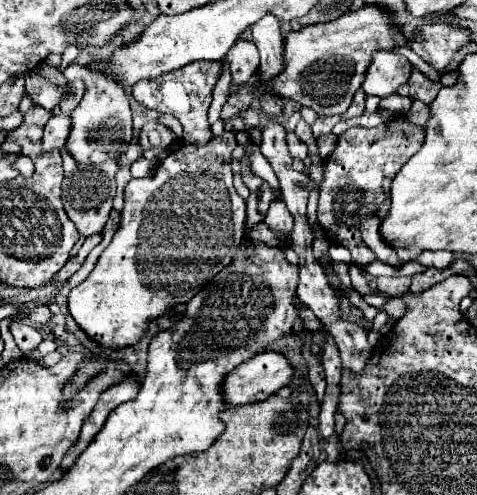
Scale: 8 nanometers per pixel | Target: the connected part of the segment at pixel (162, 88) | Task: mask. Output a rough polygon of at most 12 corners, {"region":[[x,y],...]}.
{"region":[[194,62],[154,80],[132,96],[172,114],[186,144],[206,146],[206,120],[220,62]]}

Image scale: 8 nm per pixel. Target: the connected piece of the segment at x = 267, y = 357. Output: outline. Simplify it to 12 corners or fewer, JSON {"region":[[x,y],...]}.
{"region":[[264,352],[224,380],[228,404],[266,400],[288,386],[294,366]]}

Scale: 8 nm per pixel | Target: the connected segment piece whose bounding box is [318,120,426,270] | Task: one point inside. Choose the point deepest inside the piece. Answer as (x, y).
(351, 189)

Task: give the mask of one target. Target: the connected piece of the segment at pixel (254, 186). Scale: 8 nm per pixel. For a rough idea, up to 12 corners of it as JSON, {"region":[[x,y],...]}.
{"region":[[252,172],[242,174],[250,196],[246,200],[246,228],[262,222],[272,188]]}

